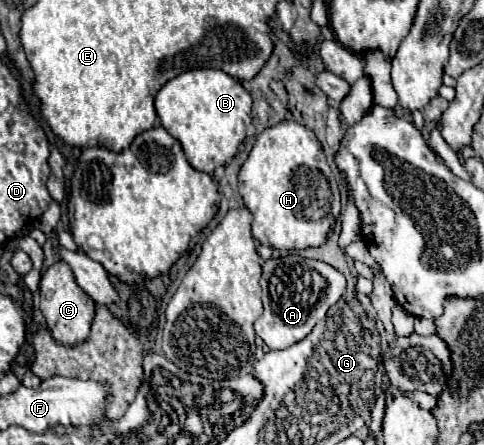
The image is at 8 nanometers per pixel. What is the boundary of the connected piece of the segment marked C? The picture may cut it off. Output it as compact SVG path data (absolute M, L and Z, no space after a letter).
M55 262L43 276L41 276L41 312L47 320L47 328L55 342L63 346L77 346L79 342L87 340L91 330L91 322L95 316L95 302L89 294L85 294L73 280L73 274L65 262Z

